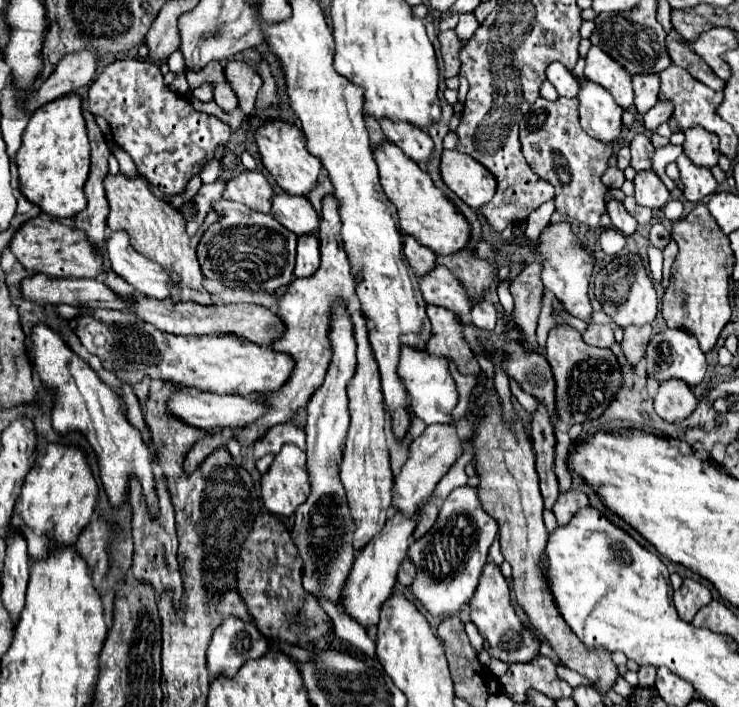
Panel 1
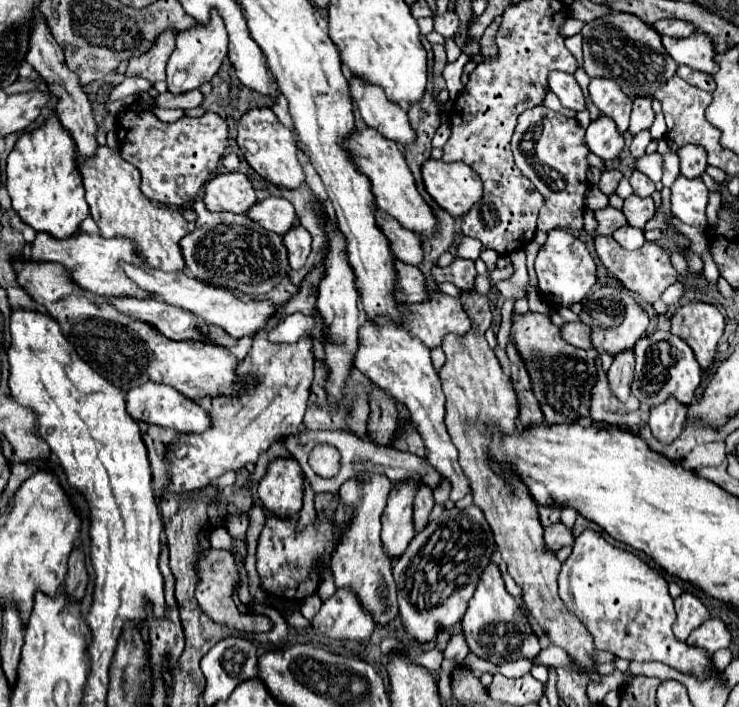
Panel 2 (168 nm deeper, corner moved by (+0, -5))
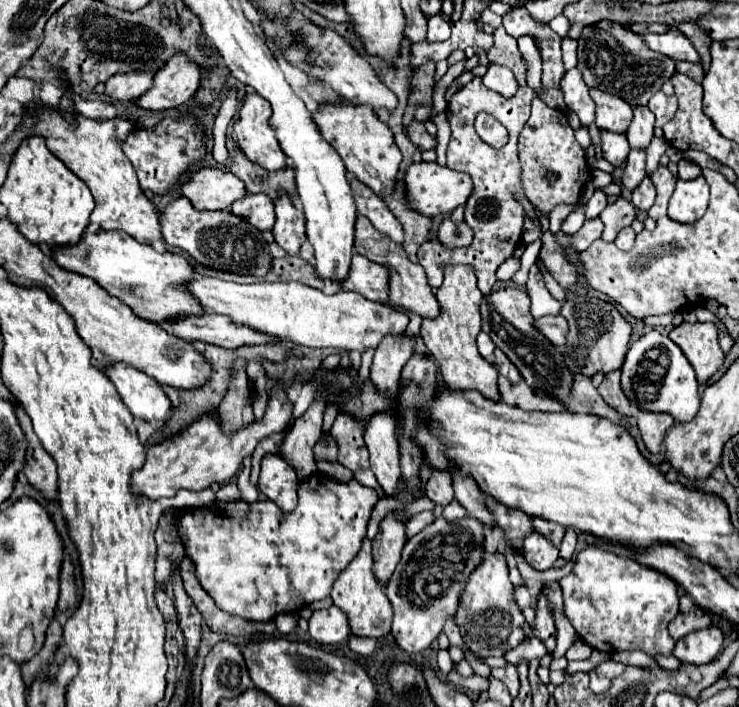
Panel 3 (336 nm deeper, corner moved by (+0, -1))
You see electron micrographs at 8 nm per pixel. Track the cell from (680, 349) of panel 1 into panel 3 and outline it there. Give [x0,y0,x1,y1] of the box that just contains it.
[621,330,699,422]

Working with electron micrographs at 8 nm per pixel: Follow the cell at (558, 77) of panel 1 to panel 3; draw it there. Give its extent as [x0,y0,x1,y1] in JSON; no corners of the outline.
[561,68,595,126]

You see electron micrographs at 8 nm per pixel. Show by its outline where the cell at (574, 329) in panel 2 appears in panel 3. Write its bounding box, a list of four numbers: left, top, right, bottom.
[533,316,567,346]

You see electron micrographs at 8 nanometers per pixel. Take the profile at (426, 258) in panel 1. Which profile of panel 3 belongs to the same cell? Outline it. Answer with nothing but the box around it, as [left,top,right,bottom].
[351,180,403,244]

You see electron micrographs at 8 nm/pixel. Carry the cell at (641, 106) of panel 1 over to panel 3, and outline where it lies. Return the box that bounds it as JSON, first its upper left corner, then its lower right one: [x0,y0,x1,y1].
[625,106,655,150]

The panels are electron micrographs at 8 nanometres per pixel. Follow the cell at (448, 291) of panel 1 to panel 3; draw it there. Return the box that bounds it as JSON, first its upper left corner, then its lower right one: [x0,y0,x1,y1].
[339,254,389,300]

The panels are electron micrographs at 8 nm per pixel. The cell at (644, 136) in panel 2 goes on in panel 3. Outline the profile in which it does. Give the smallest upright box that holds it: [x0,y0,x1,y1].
[621,150,647,192]

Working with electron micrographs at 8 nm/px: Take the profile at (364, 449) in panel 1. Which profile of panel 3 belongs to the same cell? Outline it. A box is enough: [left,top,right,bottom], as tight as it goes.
[331,538,393,638]

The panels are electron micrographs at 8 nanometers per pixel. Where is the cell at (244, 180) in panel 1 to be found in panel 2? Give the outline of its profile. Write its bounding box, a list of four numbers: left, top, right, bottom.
[205,172,257,214]

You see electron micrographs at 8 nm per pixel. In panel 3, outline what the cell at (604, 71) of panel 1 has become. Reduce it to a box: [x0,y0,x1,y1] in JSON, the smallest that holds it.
[591,90,633,134]

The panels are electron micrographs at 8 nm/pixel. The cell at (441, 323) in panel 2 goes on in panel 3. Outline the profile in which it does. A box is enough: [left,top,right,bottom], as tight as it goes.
[355,214,439,318]

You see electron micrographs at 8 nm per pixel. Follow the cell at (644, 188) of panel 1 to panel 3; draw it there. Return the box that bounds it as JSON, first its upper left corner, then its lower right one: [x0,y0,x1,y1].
[599,196,637,242]

